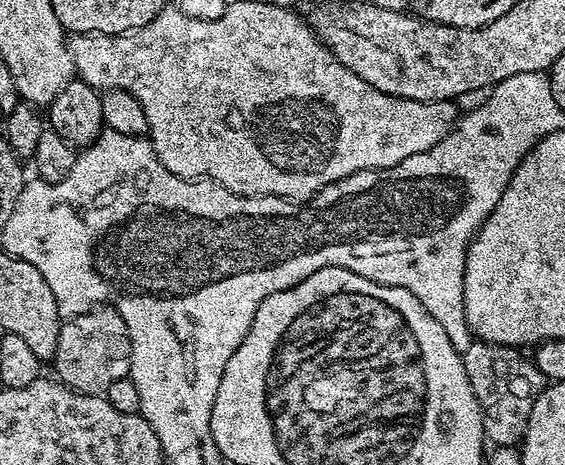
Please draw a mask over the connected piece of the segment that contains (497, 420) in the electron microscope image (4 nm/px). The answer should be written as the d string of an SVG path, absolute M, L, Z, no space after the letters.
M475 340L461 355L481 410L484 437L496 447L518 445L527 429L533 404L546 388L546 377L537 370L532 359L521 358L518 349L503 344Z

